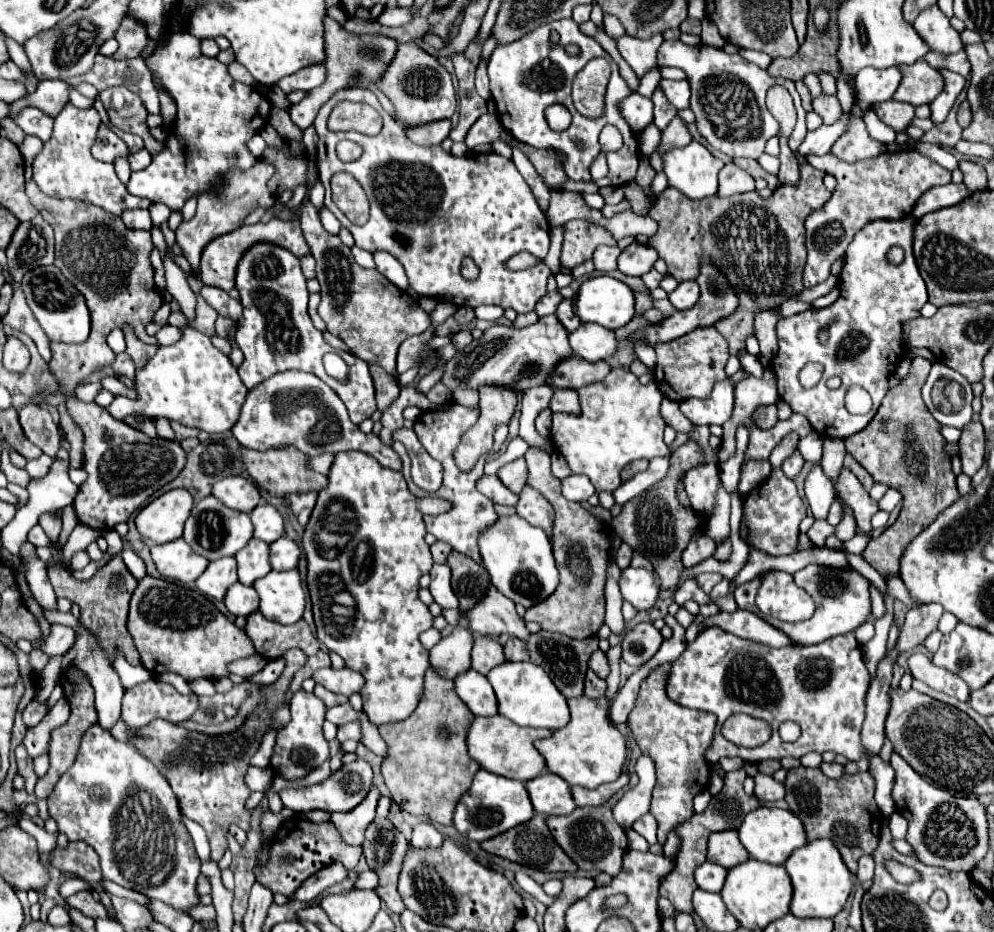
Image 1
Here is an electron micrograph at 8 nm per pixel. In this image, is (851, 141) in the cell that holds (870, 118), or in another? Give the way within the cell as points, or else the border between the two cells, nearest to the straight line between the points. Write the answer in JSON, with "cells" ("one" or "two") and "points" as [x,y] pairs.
{"cells":"two","points":[[863,119],[866,128],[870,133],[870,136],[873,136],[876,140],[878,140],[878,142],[881,142],[882,144],[886,145]]}

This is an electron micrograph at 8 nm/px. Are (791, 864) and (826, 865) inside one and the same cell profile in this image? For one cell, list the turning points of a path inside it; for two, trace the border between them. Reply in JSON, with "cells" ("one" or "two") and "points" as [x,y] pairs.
{"cells":"one","points":[[810,870]]}

